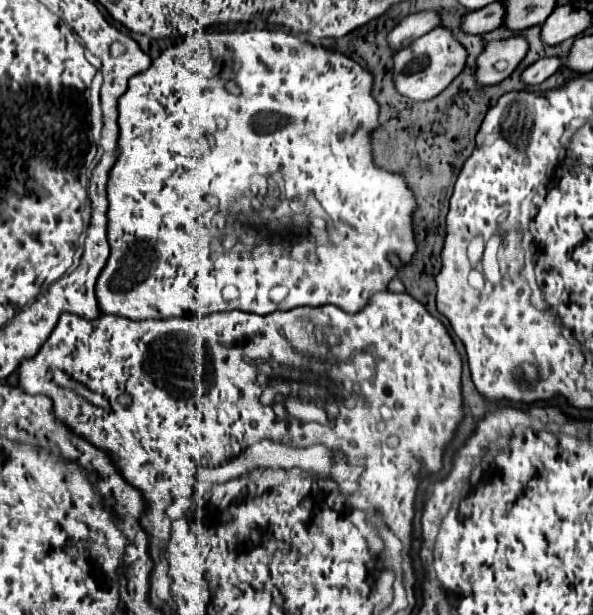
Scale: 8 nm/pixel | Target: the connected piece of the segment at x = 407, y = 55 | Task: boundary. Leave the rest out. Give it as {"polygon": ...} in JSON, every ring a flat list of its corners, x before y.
{"polygon":[[438,26,394,54,392,80,402,96,414,102,424,102,438,96,462,72,464,62,466,62,466,50,452,38,450,30]]}

